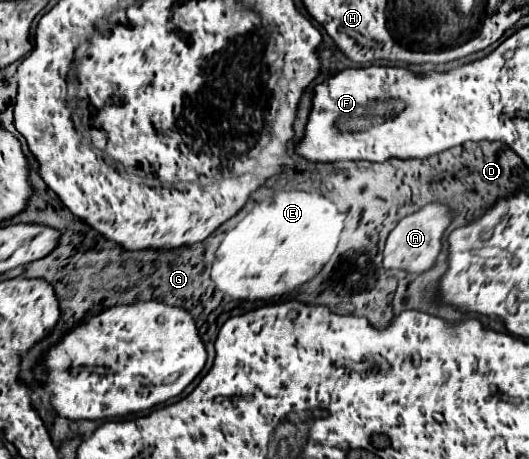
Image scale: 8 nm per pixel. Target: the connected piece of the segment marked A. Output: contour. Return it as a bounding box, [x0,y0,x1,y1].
[383,204,453,272]

